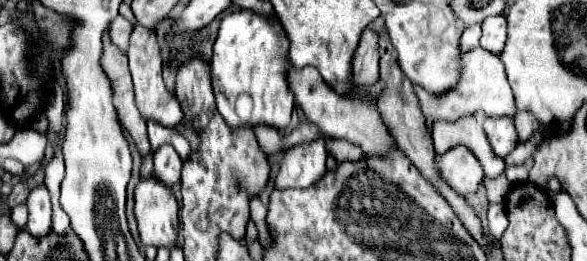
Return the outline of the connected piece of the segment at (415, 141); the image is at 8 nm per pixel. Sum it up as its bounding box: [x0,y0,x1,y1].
[369,19,485,245]

